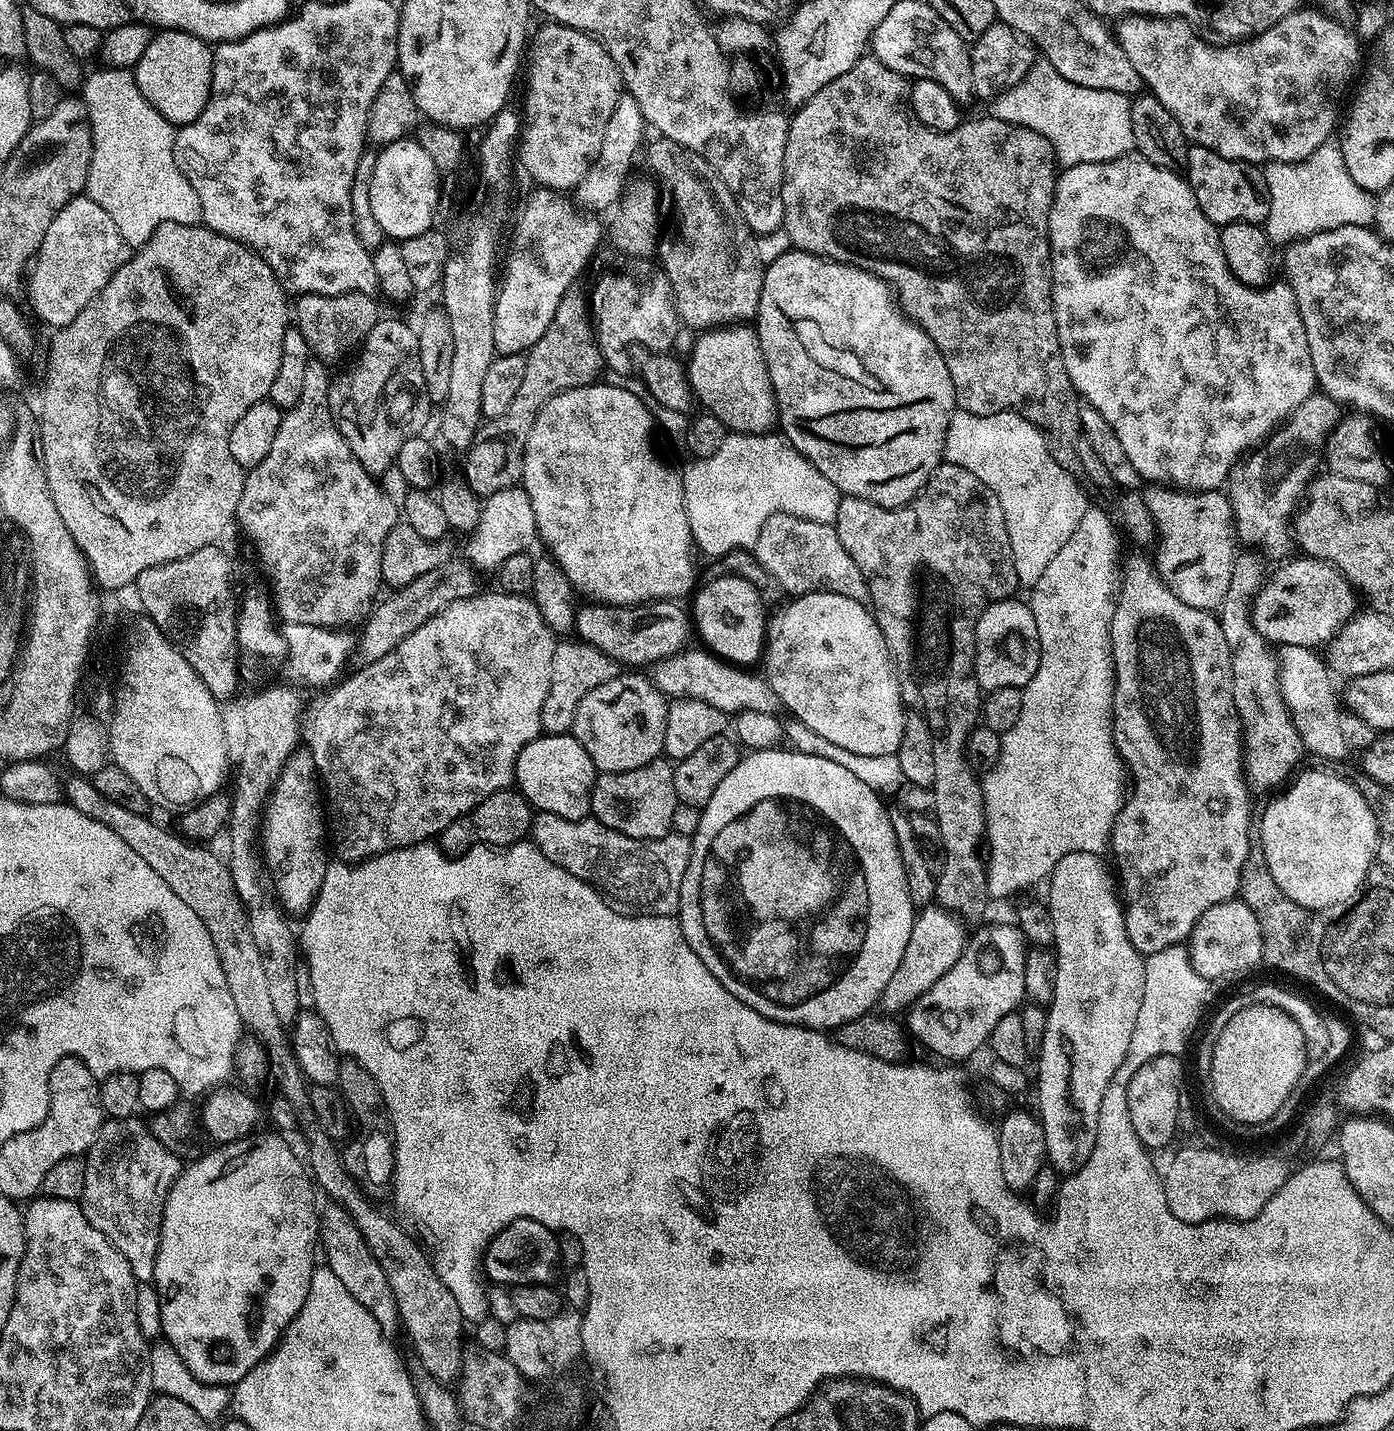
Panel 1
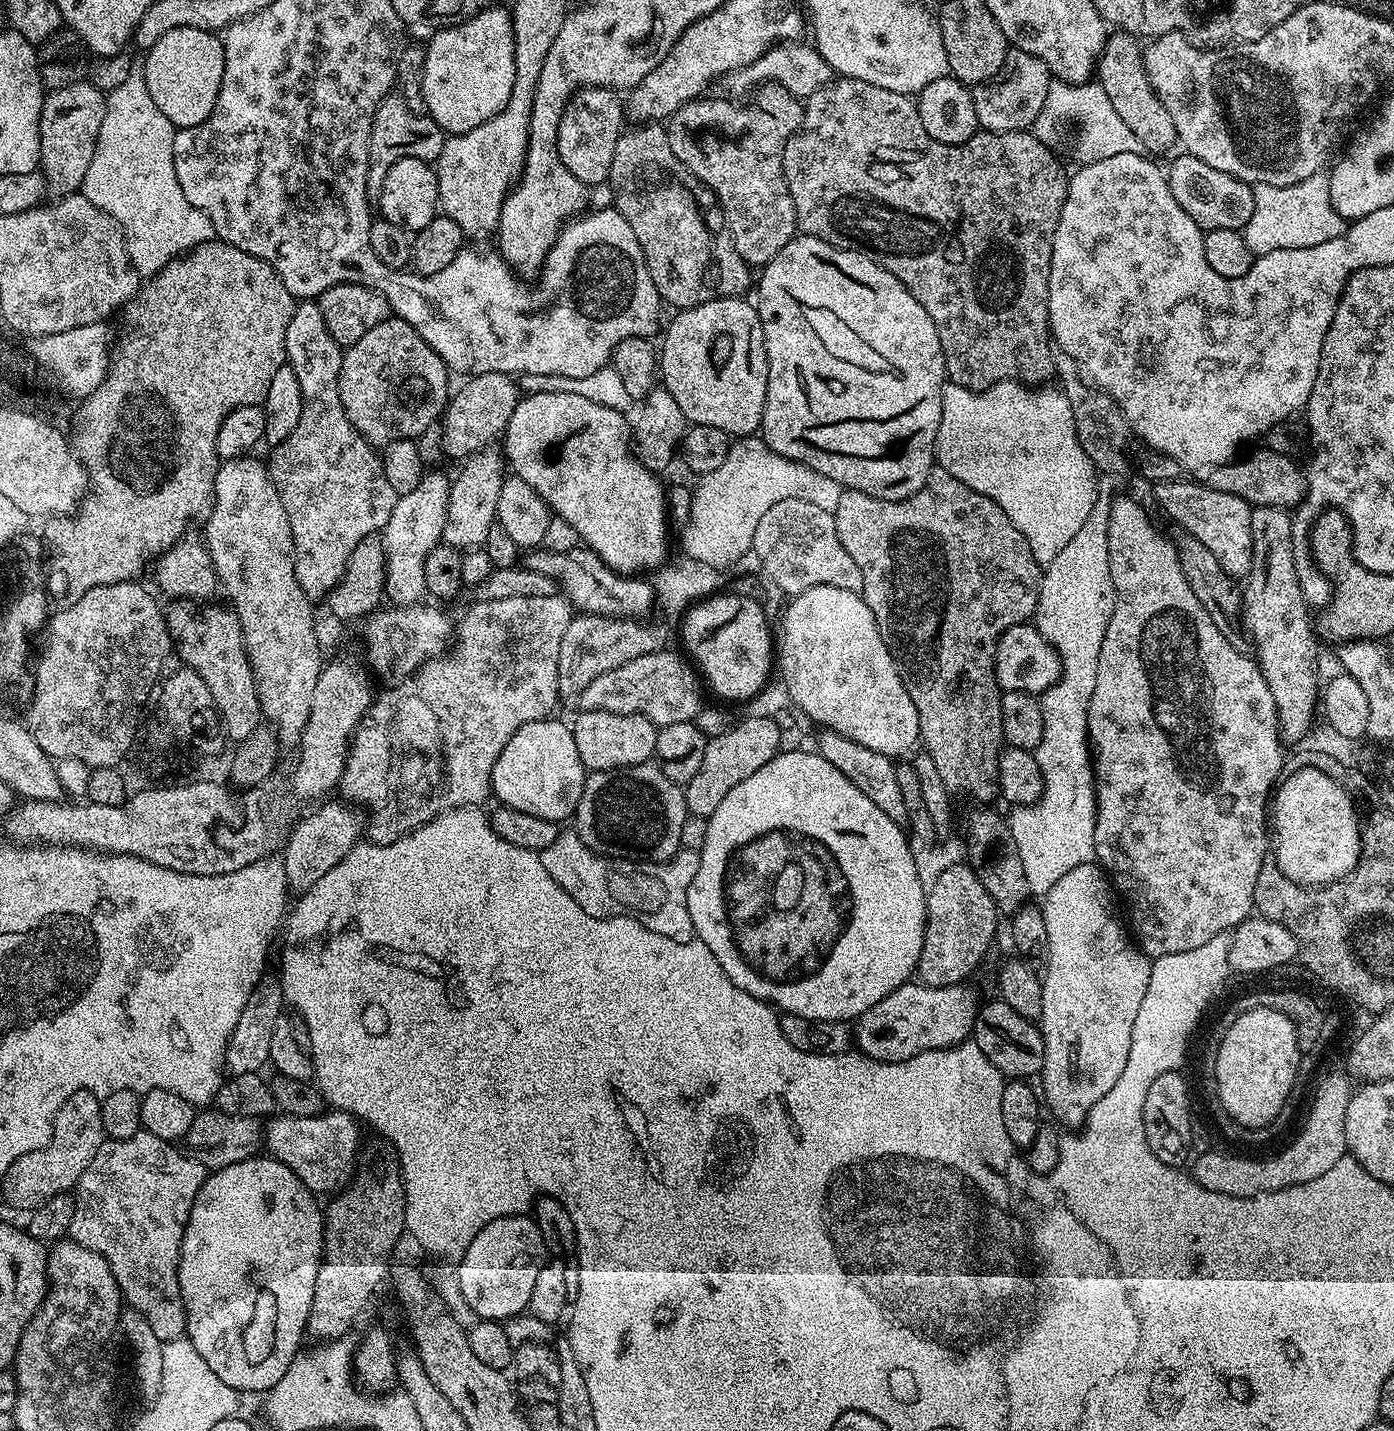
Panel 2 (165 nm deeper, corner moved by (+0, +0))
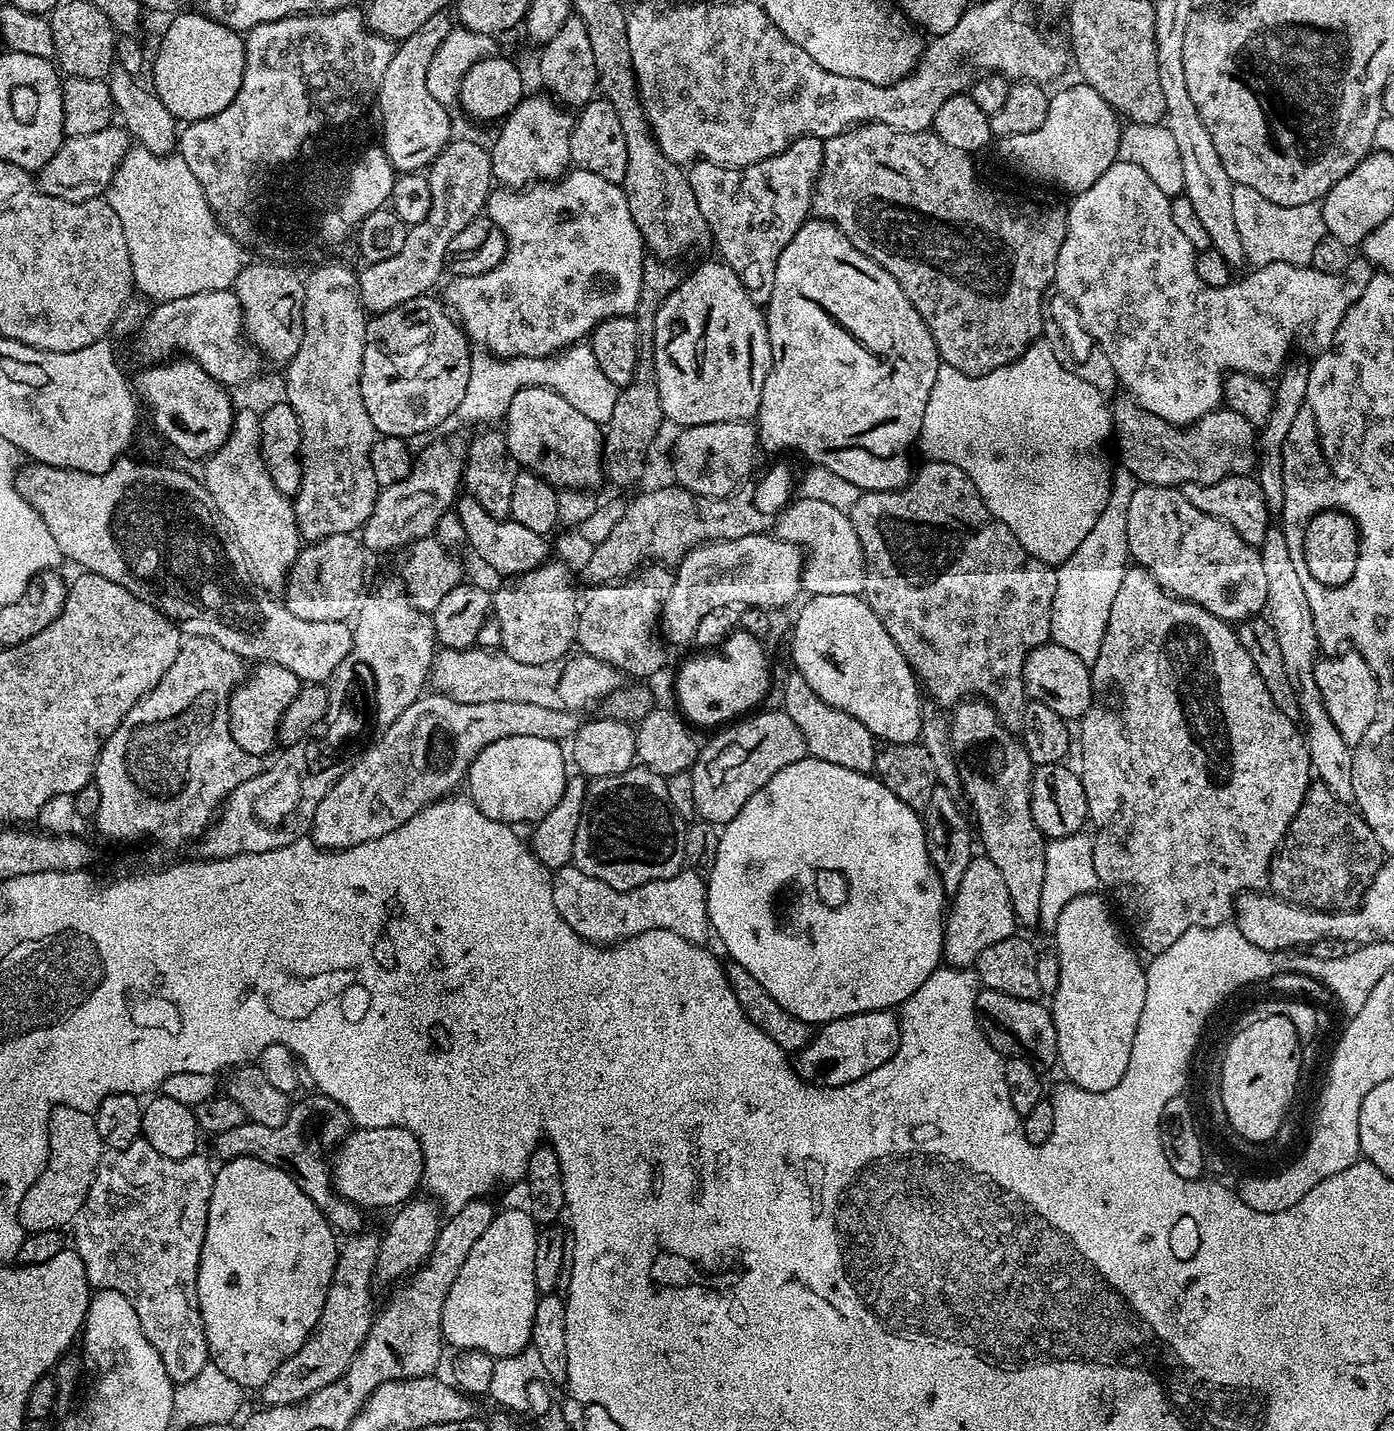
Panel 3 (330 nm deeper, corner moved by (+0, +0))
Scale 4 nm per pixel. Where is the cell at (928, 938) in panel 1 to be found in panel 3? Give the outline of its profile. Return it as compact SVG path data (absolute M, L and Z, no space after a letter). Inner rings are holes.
M973 855L970 866L966 866L966 874L962 874L962 882L958 882L950 896L944 922L943 963L953 968L972 968L986 946L1013 939L1015 932L1012 931L1017 928L1014 906L1010 906L1010 893L1006 891L1002 870L998 870L988 856Z

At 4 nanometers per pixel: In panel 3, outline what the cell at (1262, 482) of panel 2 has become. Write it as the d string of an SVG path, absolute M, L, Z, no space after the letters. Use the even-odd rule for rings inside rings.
M1127 394L1111 401L1114 456L1140 484L1175 488L1182 484L1213 484L1222 478L1247 476L1256 466L1257 425L1226 407L1215 408L1200 420L1187 425L1167 424L1158 414L1139 408Z

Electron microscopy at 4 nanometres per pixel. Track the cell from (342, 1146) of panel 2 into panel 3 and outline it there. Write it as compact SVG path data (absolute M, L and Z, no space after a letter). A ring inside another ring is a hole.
M398 1126L356 1128L340 1141L330 1160L332 1186L343 1200L351 1200L357 1208L395 1209L417 1195L426 1171L420 1139Z

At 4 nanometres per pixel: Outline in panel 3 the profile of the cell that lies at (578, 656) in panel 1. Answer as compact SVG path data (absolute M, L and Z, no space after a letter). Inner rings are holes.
M653 562L619 582L589 587L588 601L583 601L576 621L575 643L579 651L627 675L652 676L662 671L665 645L658 635L658 625L666 598L674 590L675 577L671 567Z

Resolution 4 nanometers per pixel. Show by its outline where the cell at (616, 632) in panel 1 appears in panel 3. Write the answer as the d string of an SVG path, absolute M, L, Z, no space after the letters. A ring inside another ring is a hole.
M464 494L457 499L454 505L454 514L461 519L462 527L465 530L465 538L467 547L472 547L472 552L485 564L488 568L493 568L500 575L500 578L511 578L513 576L521 576L524 572L529 572L537 568L539 564L545 563L549 559L550 544L548 544L543 535L534 530L529 530L527 526L522 526L514 519L499 520L490 514L486 514L486 510L482 510L482 506L478 506L478 502L473 496Z

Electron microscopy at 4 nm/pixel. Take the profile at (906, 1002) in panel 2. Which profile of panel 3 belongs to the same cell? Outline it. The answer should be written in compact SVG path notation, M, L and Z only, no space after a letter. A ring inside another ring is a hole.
M892 1010L882 1012L863 1012L846 1018L831 1020L813 1035L812 1043L798 1053L802 1079L826 1088L837 1088L854 1082L870 1070L878 1070L898 1050L900 1041L900 1021Z

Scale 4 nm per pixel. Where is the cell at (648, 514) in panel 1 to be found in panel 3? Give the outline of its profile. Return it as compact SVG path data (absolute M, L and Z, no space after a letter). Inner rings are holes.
M523 388L518 394L514 394L510 402L507 424L508 449L521 469L541 476L546 483L560 490L566 488L592 490L595 489L595 484L602 480L600 455L604 449L604 441L601 425L590 422L586 414L574 410L574 406L566 402L566 398L554 394L548 388Z

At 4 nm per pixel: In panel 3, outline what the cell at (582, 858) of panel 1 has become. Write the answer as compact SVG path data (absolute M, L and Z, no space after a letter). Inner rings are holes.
M573 863L564 868L555 869L551 873L552 897L554 906L558 906L558 914L570 926L570 930L577 932L582 939L590 940L597 946L611 946L619 941L627 940L629 936L637 936L646 930L670 930L692 944L703 945L704 939L710 936L708 923L708 890L703 875L696 870L681 870L665 880L646 882L642 886L632 888L628 892L614 890L614 886L606 886L598 878L590 878L590 874L582 874Z

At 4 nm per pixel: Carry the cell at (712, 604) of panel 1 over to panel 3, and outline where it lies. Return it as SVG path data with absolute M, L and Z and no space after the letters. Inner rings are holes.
M735 631L713 652L700 652L690 657L676 672L679 711L688 724L697 729L715 729L751 713L759 705L756 703L768 692L768 656L764 653L767 652L765 645L760 644L754 634Z

